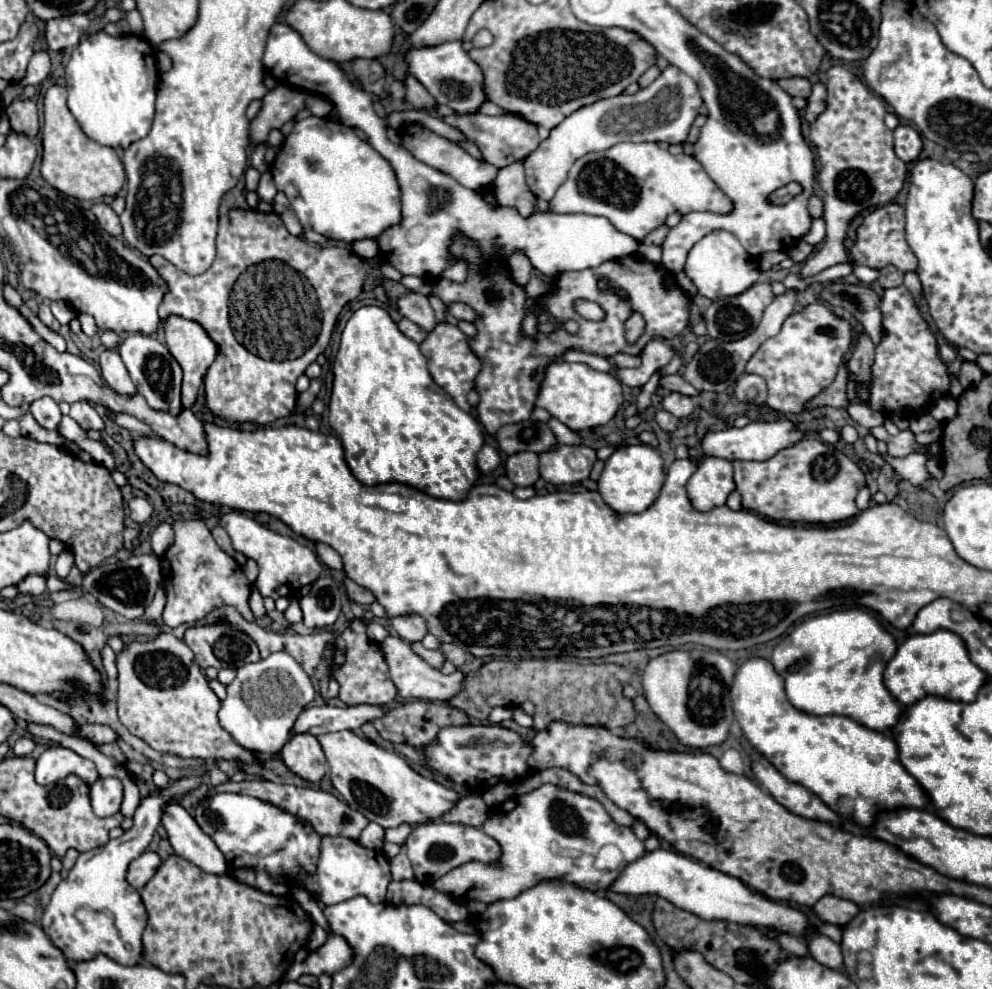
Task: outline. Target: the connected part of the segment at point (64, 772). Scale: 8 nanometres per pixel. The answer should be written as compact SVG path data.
M52 746L40 754L36 762L36 782L38 784L52 784L70 774L78 776L86 784L92 784L98 780L94 762L78 756L76 752L68 748Z

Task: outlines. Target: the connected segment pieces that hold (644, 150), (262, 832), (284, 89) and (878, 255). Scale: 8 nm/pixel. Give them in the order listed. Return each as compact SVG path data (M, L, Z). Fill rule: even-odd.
M618 142L616 146L604 150L604 152L590 152L582 158L578 158L568 172L566 182L556 190L554 198L550 200L550 210L558 214L594 214L604 216L616 226L616 230L636 238L636 242L642 242L646 234L660 228L668 214L690 214L690 212L714 212L714 214L728 214L732 212L732 200L708 178L704 168L694 156L672 156L668 150L660 148L654 142Z
M212 794L198 802L194 818L202 832L216 842L232 868L268 870L276 878L288 878L290 886L298 886L296 874L300 870L316 870L322 836L312 826L296 822L292 814L276 810L270 802L260 802L260 798L248 794Z
M276 86L270 90L264 100L258 116L250 124L250 138L254 144L266 142L272 128L280 128L292 120L304 108L306 92L300 92L292 86Z
M890 202L866 214L866 218L856 230L856 242L850 246L850 254L852 254L852 264L856 266L870 266L870 268L882 270L884 266L892 264L902 272L916 270L918 266L916 254L910 250L904 238L904 208L900 204Z

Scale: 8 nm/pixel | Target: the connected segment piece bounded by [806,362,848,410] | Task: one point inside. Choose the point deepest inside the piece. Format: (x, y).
(835, 395)

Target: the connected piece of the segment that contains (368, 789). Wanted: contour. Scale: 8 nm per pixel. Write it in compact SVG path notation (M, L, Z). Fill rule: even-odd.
M350 730L320 734L318 742L324 748L334 788L354 810L382 828L396 828L400 824L418 826L436 820L450 812L460 800L454 790L414 772L404 758L386 752L368 740L360 740Z

